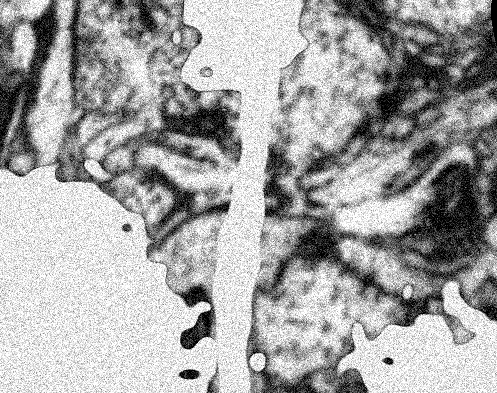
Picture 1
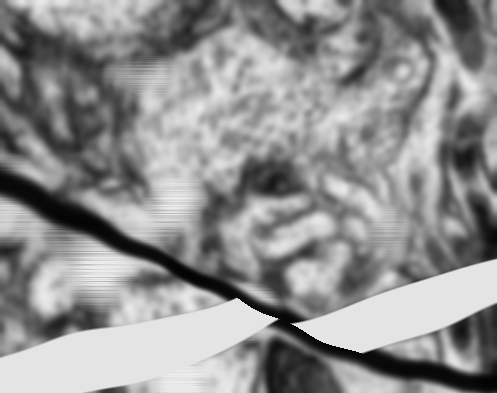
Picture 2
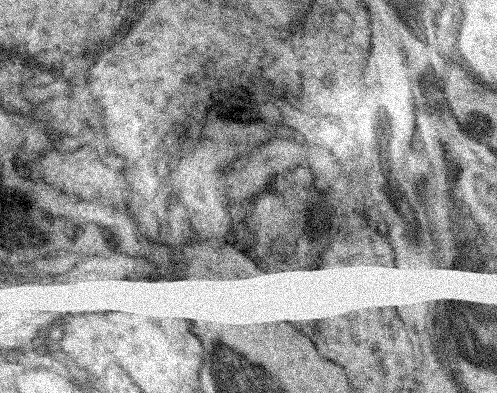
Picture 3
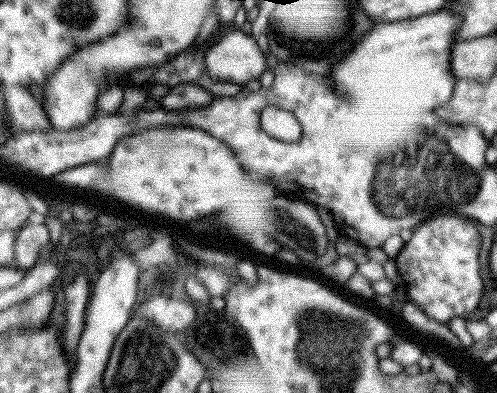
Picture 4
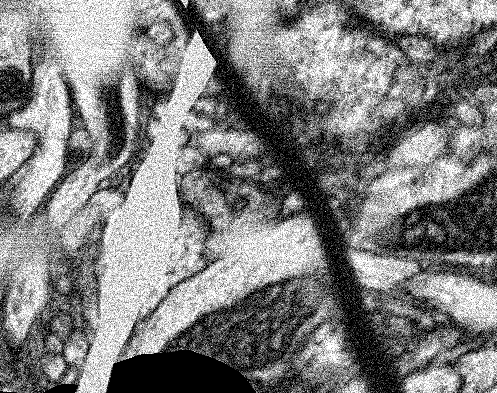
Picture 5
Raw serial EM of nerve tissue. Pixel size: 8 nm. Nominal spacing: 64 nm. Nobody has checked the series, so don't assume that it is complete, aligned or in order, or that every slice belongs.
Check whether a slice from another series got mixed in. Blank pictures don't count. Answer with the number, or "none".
4

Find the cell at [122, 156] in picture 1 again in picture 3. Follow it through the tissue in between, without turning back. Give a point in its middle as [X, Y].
[322, 163]

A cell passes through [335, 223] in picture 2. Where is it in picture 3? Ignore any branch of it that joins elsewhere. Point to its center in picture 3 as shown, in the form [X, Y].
[248, 177]

